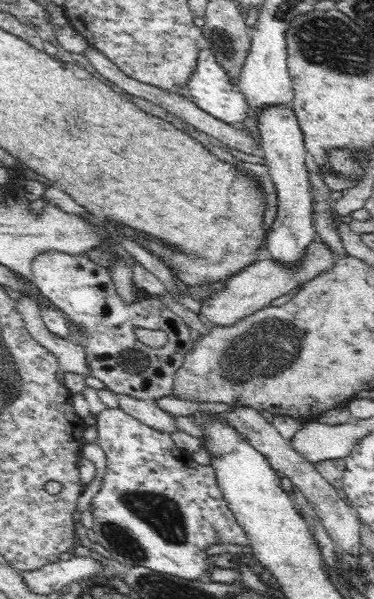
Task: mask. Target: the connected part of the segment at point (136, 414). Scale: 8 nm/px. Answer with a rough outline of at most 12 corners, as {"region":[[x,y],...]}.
{"region":[[119,395],[119,409],[157,431],[177,431],[175,416],[151,400]]}

